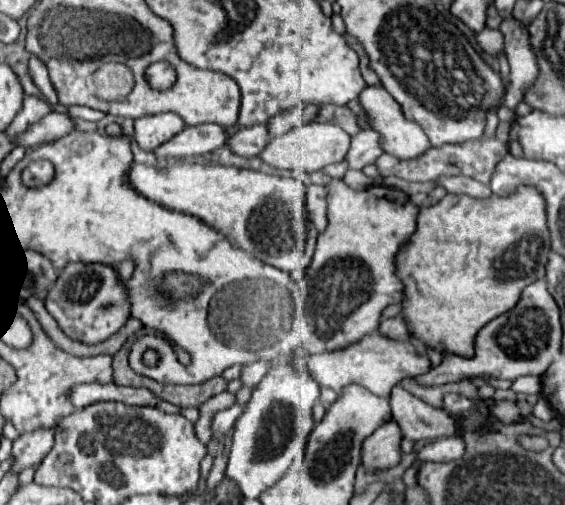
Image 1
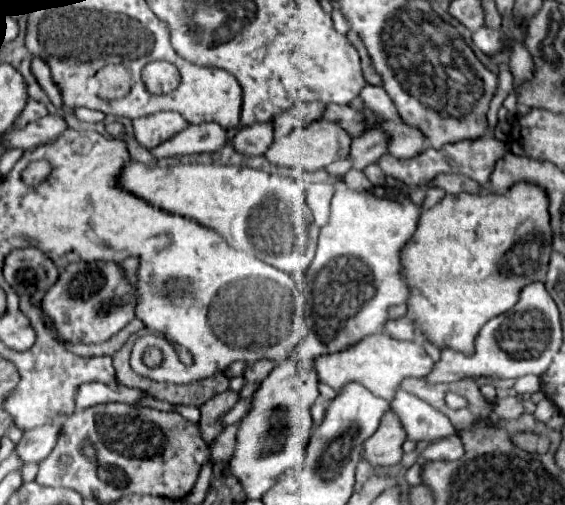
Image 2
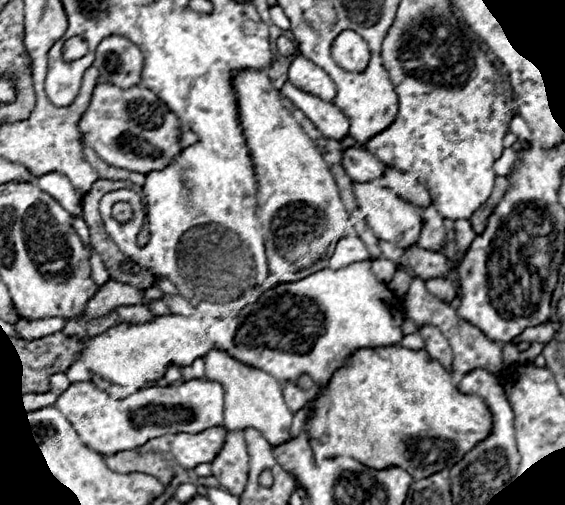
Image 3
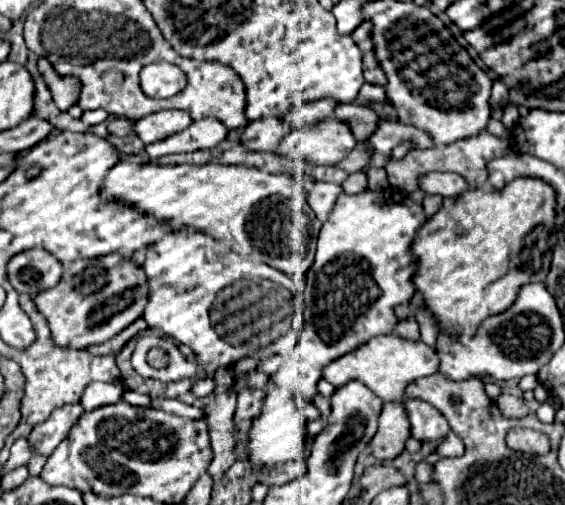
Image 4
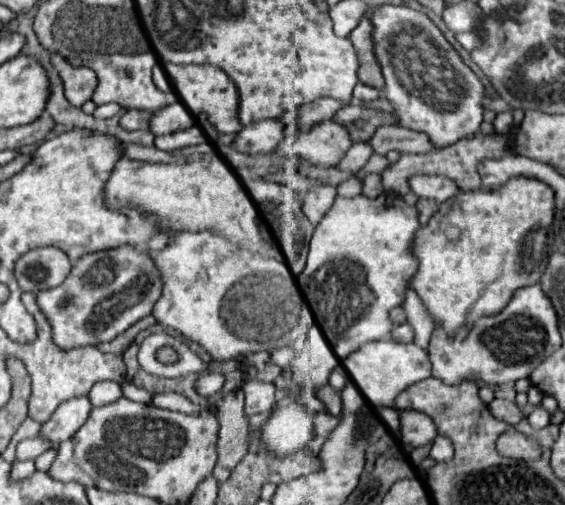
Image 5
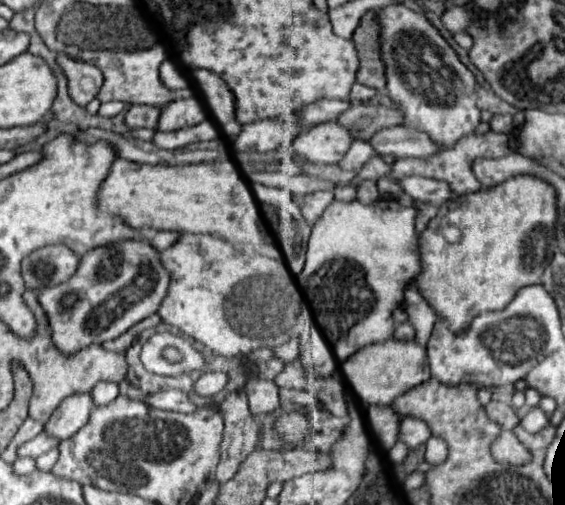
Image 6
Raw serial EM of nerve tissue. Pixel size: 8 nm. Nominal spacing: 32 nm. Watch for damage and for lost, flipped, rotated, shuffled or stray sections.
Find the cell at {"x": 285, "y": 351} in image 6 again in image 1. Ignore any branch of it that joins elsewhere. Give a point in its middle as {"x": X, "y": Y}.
{"x": 252, "y": 375}

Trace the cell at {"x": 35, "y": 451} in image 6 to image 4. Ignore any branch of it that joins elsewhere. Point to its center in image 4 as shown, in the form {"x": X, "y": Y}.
{"x": 21, "y": 453}

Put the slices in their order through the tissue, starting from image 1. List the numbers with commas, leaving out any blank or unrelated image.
1, 2, 3, 4, 5, 6

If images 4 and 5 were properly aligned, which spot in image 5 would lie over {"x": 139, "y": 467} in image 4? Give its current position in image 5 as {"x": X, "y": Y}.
{"x": 144, "y": 465}

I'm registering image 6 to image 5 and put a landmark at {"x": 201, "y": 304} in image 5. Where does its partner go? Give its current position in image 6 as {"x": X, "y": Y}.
{"x": 202, "y": 303}

